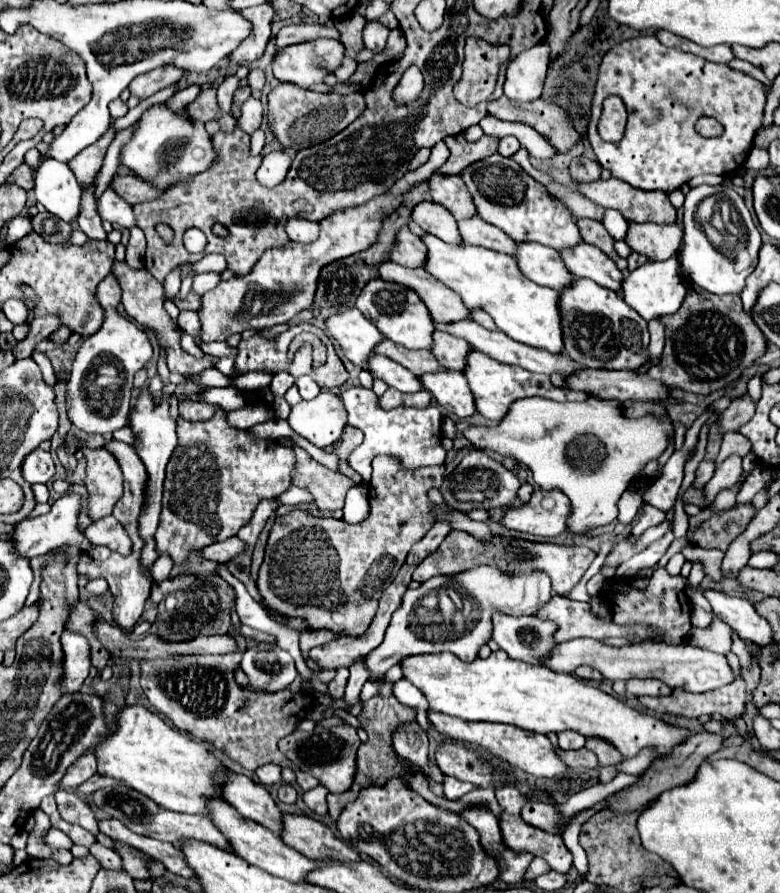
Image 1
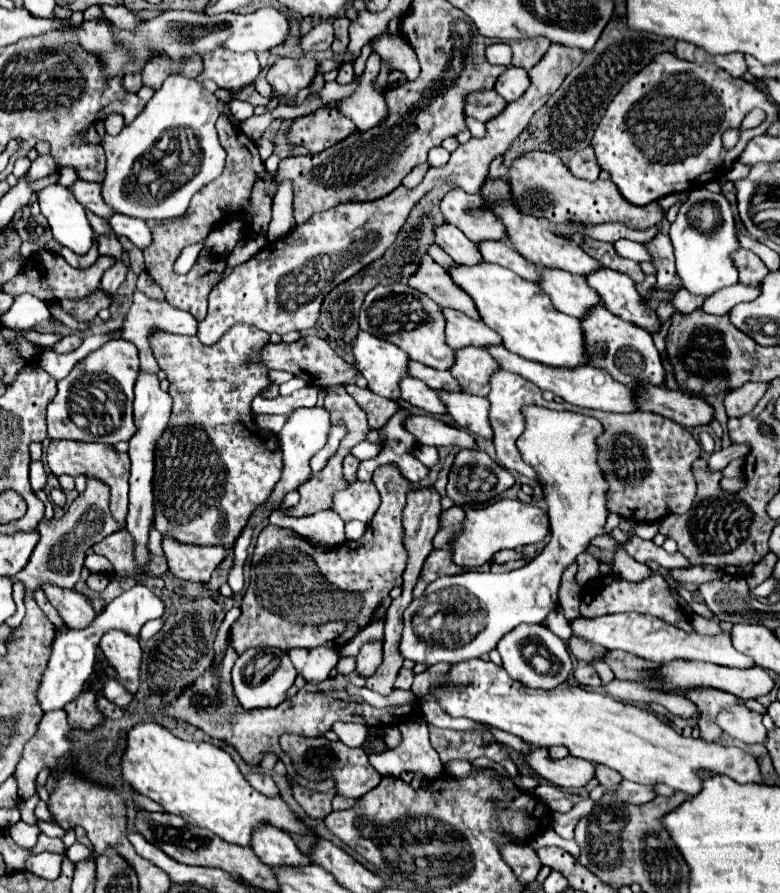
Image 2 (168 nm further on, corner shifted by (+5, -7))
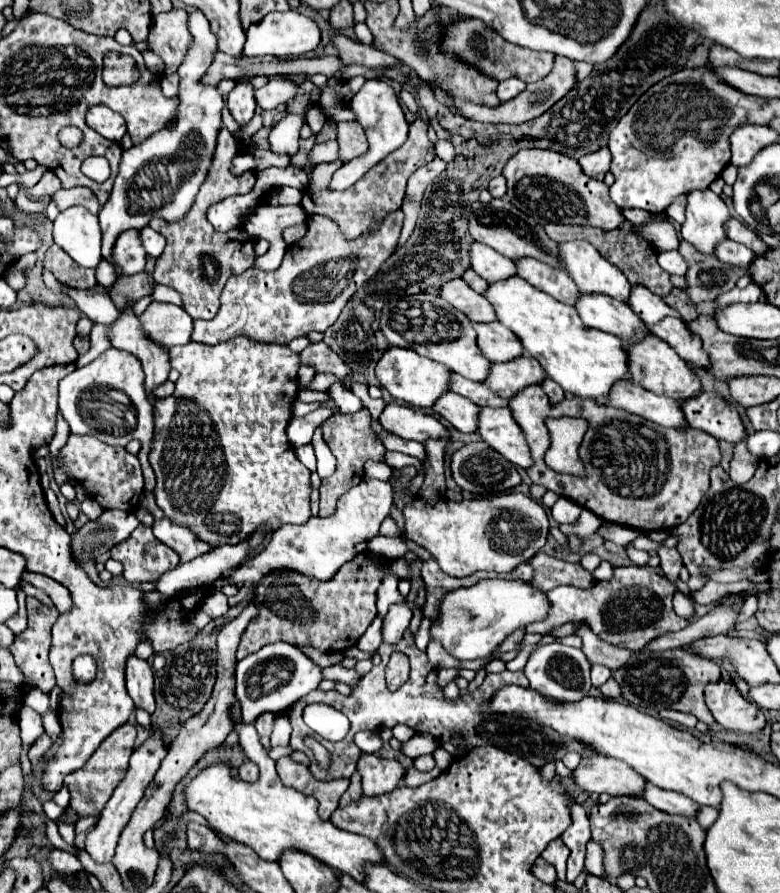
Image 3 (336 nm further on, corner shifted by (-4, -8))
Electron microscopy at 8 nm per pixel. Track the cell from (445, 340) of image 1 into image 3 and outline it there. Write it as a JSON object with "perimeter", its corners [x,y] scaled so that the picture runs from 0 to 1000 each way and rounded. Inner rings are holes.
{"perimeter":[[[673,398],[653,406],[632,406],[632,413],[627,415],[627,427],[622,427],[622,431],[642,440],[642,445],[655,447],[673,433],[694,431],[699,424],[701,424],[701,418],[691,409],[691,404]]]}

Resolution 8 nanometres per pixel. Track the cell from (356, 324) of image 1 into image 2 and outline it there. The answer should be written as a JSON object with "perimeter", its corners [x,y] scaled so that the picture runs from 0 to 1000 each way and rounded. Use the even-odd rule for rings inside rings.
{"perimeter":[[[464,370],[449,385],[459,417],[472,426],[472,434],[492,446],[513,446],[510,426],[518,419],[515,410],[521,410],[526,401],[508,385]]]}

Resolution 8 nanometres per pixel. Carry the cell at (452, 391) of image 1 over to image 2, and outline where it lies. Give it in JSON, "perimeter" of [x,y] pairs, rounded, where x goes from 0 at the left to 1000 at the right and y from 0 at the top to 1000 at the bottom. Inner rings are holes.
{"perimeter":[[[562,437],[562,443],[569,450],[579,470],[585,473],[585,477],[595,479],[603,486],[631,490],[623,446],[615,446],[600,439],[577,439],[577,437]]]}

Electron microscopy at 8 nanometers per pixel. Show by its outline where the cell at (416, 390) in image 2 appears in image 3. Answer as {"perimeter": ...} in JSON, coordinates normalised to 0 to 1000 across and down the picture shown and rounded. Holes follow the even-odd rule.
{"perimeter":[[[581,438],[571,440],[571,445],[565,445],[565,449],[560,449],[560,454],[555,454],[555,460],[563,462],[565,467],[571,467],[591,485],[609,485],[614,478],[612,471],[614,471],[617,456],[612,456],[606,449],[591,445]]]}

